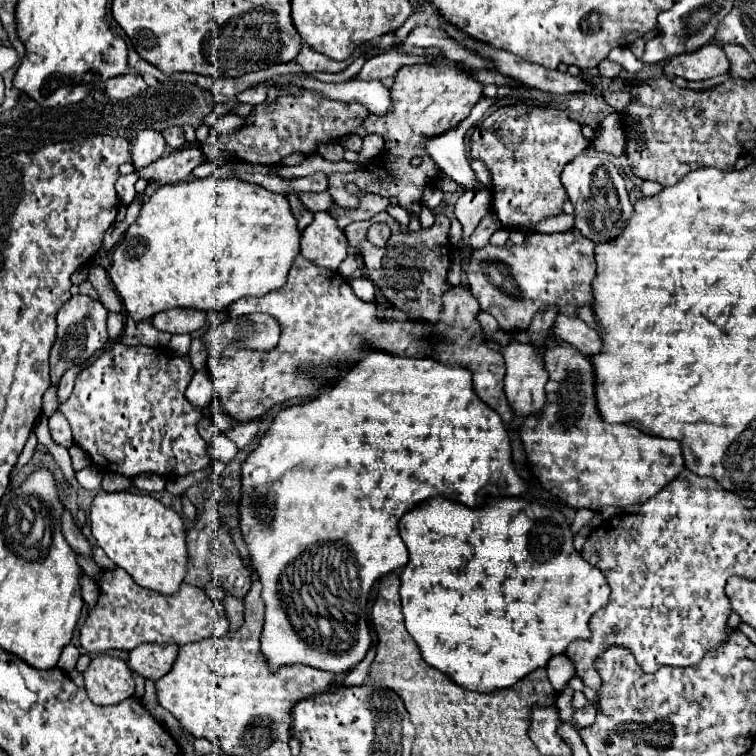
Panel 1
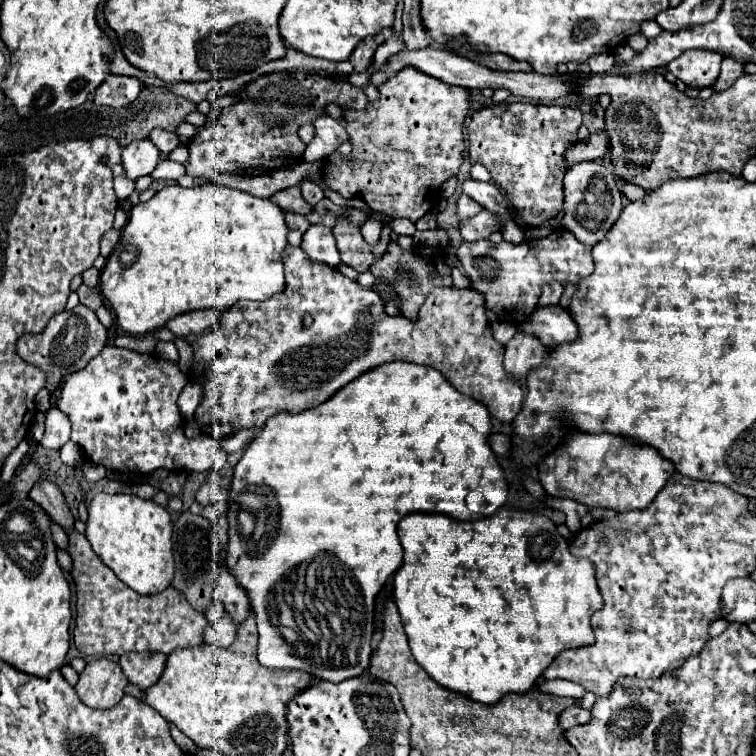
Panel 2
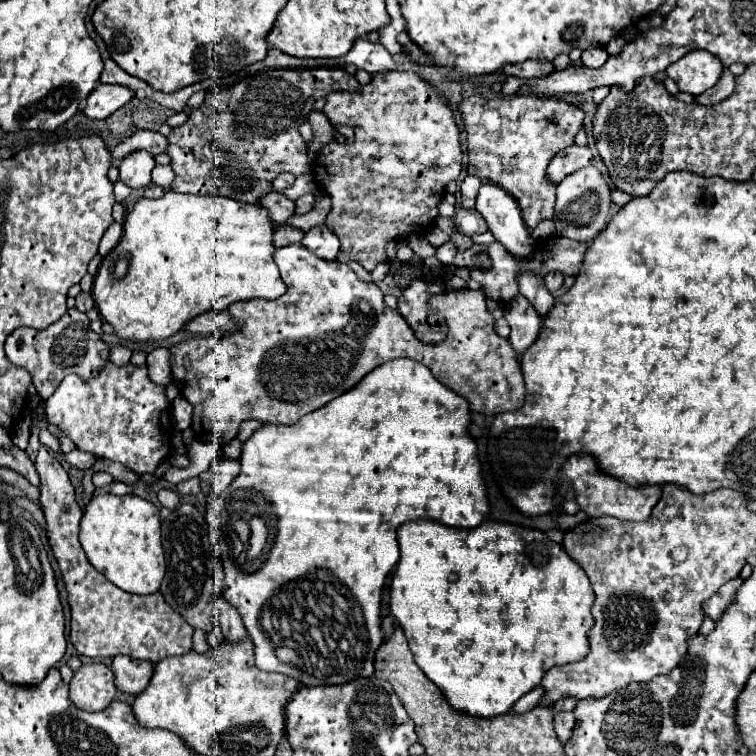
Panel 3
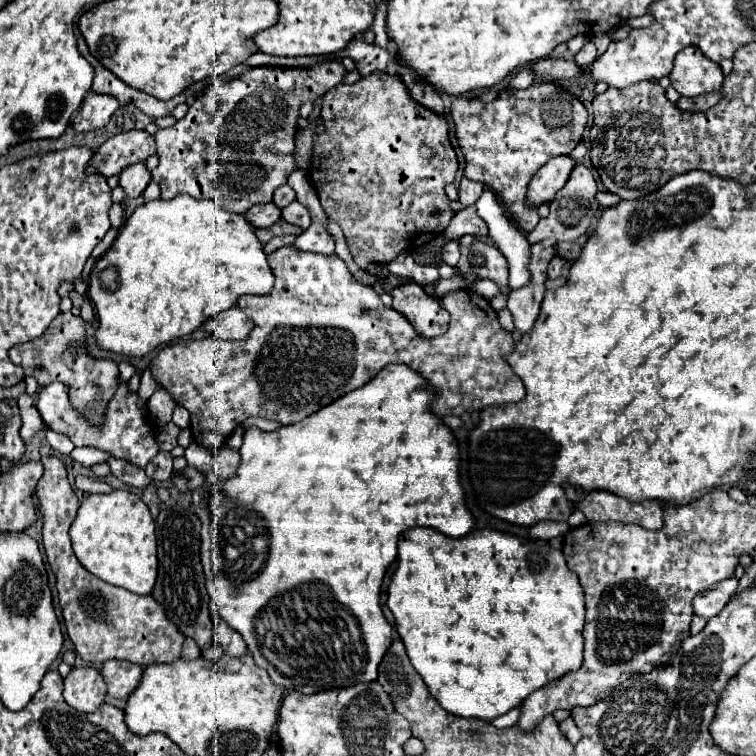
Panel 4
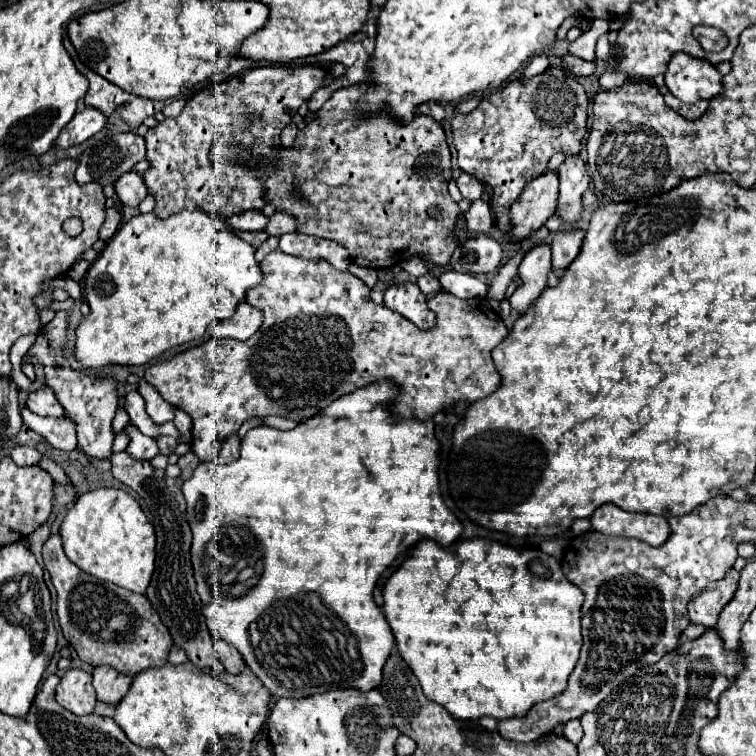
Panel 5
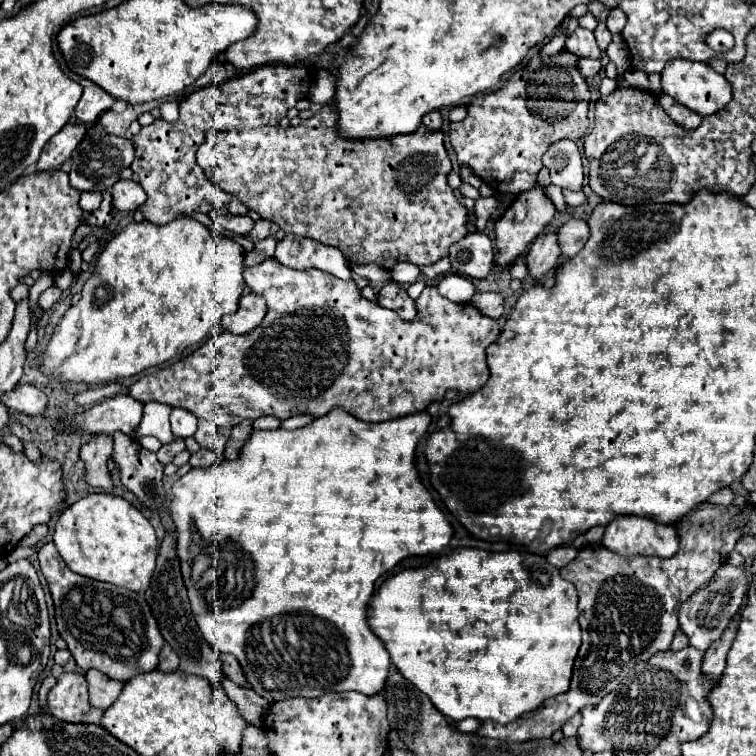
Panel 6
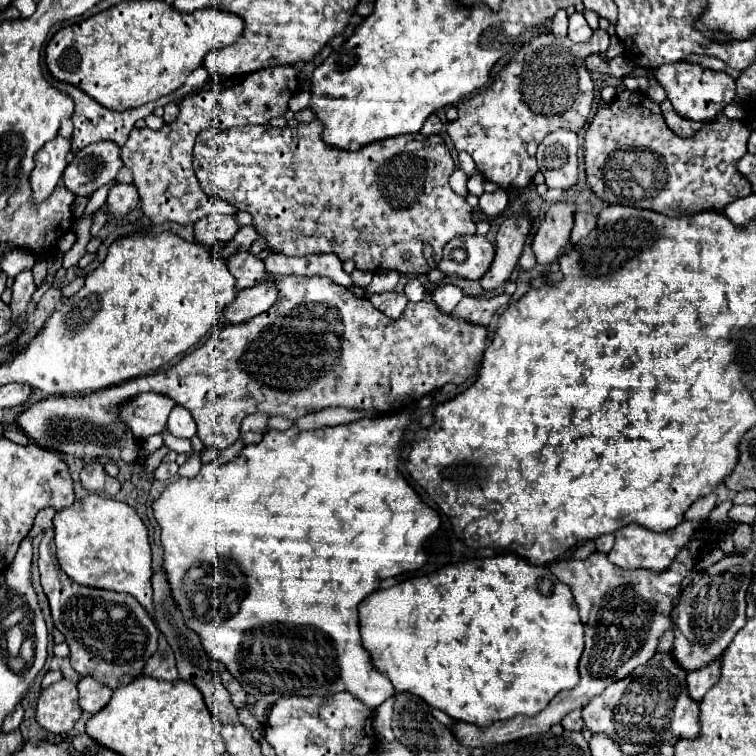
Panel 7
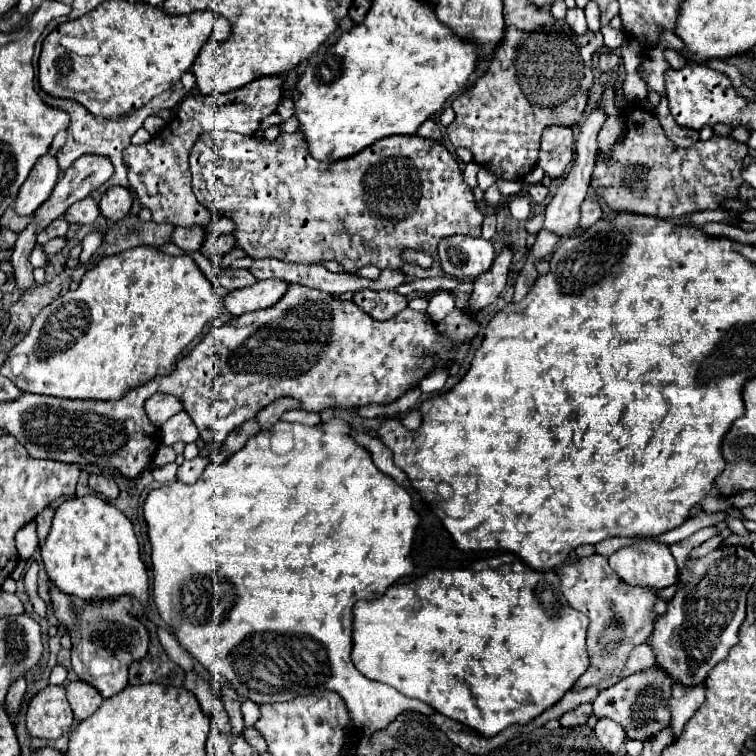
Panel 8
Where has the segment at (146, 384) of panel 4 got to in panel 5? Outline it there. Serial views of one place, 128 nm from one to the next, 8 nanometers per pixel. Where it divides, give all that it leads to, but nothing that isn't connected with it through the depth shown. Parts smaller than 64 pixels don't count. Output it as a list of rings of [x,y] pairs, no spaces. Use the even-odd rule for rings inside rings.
[[[128,392],[128,394],[126,394],[126,398],[124,398],[124,410],[128,412],[130,422],[132,422],[134,426],[138,426],[142,434],[152,436],[152,438],[158,438],[158,436],[161,435],[170,435],[178,438],[180,443],[184,443],[172,421],[167,422],[164,426],[156,426],[156,424],[150,420],[150,416],[148,416],[146,410],[144,410],[144,398],[140,396],[140,392]]]

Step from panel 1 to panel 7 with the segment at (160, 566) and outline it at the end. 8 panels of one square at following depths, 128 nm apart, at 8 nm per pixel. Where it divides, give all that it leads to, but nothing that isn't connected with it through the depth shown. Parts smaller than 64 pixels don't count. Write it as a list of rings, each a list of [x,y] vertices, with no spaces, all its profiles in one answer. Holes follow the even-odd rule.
[[[88,494],[88,496],[80,498],[80,500],[76,500],[72,506],[68,506],[68,508],[64,508],[64,510],[56,512],[56,516],[54,516],[54,532],[56,532],[56,536],[54,536],[54,542],[56,542],[56,560],[58,560],[60,568],[62,568],[62,572],[64,572],[70,580],[74,580],[74,582],[76,582],[76,584],[80,584],[80,586],[104,588],[104,590],[116,590],[116,592],[126,592],[126,594],[132,594],[132,596],[134,596],[134,598],[136,598],[136,600],[144,606],[144,610],[148,612],[148,616],[154,620],[154,616],[152,616],[152,586],[150,586],[152,566],[150,566],[150,544],[148,544],[148,530],[146,530],[146,526],[142,524],[140,516],[134,512],[134,508],[130,508],[130,506],[128,506],[128,504],[124,504],[124,502],[112,500],[112,498],[104,498],[104,496],[98,496],[98,494]]]

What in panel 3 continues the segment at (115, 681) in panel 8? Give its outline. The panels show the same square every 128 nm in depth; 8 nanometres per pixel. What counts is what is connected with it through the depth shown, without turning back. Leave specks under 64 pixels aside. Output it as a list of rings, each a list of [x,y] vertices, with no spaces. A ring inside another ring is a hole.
[[[42,446],[36,456],[36,470],[40,474],[38,502],[44,510],[48,542],[62,570],[62,580],[68,592],[68,604],[72,614],[70,642],[74,644],[78,654],[88,658],[114,658],[118,654],[126,654],[130,658],[148,660],[156,664],[166,656],[182,656],[190,652],[194,628],[164,602],[160,592],[148,596],[124,592],[112,582],[108,582],[88,562],[78,542],[78,524],[82,518],[82,508],[76,504],[74,486],[68,478],[68,472],[56,458],[48,454],[46,446]]]

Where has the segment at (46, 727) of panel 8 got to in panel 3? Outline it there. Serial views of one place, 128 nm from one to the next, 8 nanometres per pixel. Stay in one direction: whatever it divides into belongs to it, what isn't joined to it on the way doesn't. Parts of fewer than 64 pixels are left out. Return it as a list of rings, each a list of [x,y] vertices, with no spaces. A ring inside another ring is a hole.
[[[82,664],[70,680],[70,700],[80,710],[104,710],[114,696],[114,676],[106,664]]]

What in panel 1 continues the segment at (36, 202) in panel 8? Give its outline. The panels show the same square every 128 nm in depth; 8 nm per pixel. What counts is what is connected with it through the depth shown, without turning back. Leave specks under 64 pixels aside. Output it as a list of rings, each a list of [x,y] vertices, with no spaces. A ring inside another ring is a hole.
[[[124,74],[124,76],[116,76],[112,80],[106,82],[106,96],[108,98],[116,98],[116,100],[126,100],[130,96],[136,96],[140,92],[144,92],[146,82],[142,80],[140,74]]]

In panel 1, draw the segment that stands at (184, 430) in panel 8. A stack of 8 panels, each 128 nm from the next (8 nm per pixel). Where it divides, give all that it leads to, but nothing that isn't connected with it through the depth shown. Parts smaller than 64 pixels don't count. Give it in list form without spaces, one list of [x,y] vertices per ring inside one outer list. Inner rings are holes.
[[[200,370],[194,374],[184,396],[186,396],[186,400],[190,400],[190,404],[194,408],[200,408],[200,410],[204,410],[212,404],[212,400],[216,398],[216,388],[214,388],[206,370]]]

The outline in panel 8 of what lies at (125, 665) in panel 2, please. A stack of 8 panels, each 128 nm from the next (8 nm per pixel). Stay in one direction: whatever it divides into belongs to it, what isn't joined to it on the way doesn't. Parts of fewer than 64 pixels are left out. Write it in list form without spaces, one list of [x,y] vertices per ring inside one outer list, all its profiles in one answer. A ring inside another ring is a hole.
[[[82,680],[66,684],[66,696],[68,696],[70,708],[74,712],[74,718],[78,718],[78,720],[92,716],[104,700],[100,696],[100,692],[96,692],[96,688],[92,688],[90,684],[86,684]]]

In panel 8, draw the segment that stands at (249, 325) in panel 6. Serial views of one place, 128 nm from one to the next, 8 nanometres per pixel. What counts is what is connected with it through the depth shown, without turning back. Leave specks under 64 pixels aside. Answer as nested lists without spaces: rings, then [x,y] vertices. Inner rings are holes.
[[[258,280],[252,286],[246,288],[238,288],[234,292],[230,292],[224,298],[224,306],[230,314],[240,316],[246,312],[254,312],[254,310],[262,310],[262,308],[270,308],[274,306],[288,290],[288,282],[284,280]]]

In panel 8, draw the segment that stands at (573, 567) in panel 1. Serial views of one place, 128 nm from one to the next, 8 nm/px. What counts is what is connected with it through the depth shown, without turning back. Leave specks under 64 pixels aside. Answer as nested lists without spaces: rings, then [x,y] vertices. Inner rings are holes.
[[[498,554],[486,560],[476,562],[470,568],[464,570],[434,570],[410,584],[394,584],[386,590],[384,596],[376,600],[360,600],[356,606],[356,620],[354,620],[354,630],[352,630],[352,662],[354,666],[366,676],[376,682],[388,684],[402,692],[408,698],[422,700],[436,712],[462,722],[464,726],[472,728],[474,732],[480,732],[480,736],[494,736],[502,732],[504,728],[512,724],[528,724],[532,722],[538,714],[554,706],[572,686],[576,680],[586,672],[590,664],[590,656],[586,650],[586,628],[588,628],[588,618],[582,612],[576,612],[570,608],[570,604],[564,600],[564,594],[560,592],[560,580],[554,570],[548,572],[538,572],[528,568],[518,556],[512,554]]]

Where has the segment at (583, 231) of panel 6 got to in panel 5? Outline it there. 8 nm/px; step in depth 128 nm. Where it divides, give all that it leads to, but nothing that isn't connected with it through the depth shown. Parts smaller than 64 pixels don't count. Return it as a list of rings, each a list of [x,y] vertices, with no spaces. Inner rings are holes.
[[[582,230],[556,232],[554,238],[552,238],[552,266],[556,270],[568,268],[570,262],[578,256],[582,240],[584,240],[584,232]]]

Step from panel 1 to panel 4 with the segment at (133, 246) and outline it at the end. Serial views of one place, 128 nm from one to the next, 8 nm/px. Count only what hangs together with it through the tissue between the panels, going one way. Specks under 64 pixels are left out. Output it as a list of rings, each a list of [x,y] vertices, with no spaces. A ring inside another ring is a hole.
[[[176,196],[172,200],[152,200],[134,210],[126,220],[112,248],[90,272],[90,298],[98,316],[96,346],[128,358],[140,358],[154,348],[192,334],[208,318],[232,308],[244,294],[268,294],[274,274],[262,252],[254,228],[242,214],[228,212],[212,200]]]

